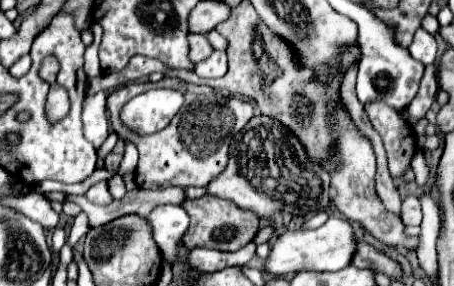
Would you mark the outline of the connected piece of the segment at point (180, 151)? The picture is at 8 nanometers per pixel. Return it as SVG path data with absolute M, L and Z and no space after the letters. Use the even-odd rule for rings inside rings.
M162 79L158 83L132 83L132 85L124 85L124 87L112 91L108 95L108 103L106 105L108 105L112 129L118 133L120 139L134 143L138 147L138 151L140 151L140 161L138 161L138 167L136 167L136 173L134 173L134 181L136 181L136 185L140 189L160 189L160 187L172 187L172 185L174 187L204 187L206 183L210 183L214 177L218 177L224 171L224 167L228 165L228 149L230 149L232 135L236 131L240 131L254 115L254 105L250 105L250 101L244 101L244 99L238 99L238 97L214 91L212 87L206 87L206 85L182 83L178 79ZM148 85L152 85L152 87L172 87L172 89L180 91L184 95L184 105L174 115L174 119L170 121L170 125L166 129L162 129L158 133L152 133L148 137L142 137L142 135L132 133L130 129L126 129L118 115L120 115L120 109L124 107L124 103L130 101L132 97L136 97L138 91L148 91Z

